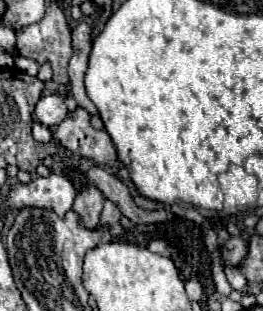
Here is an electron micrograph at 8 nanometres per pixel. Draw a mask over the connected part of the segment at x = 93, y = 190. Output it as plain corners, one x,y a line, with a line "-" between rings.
86,184
82,190
78,190
72,208
82,216
82,222
88,228
96,228
100,224
100,212
102,212
104,200
106,198
94,184

